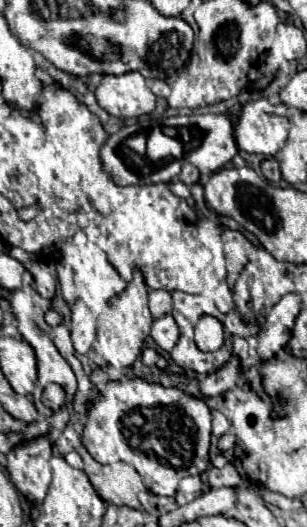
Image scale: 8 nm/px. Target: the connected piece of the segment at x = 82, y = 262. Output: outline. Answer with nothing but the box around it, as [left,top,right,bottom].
[57,232,127,318]

